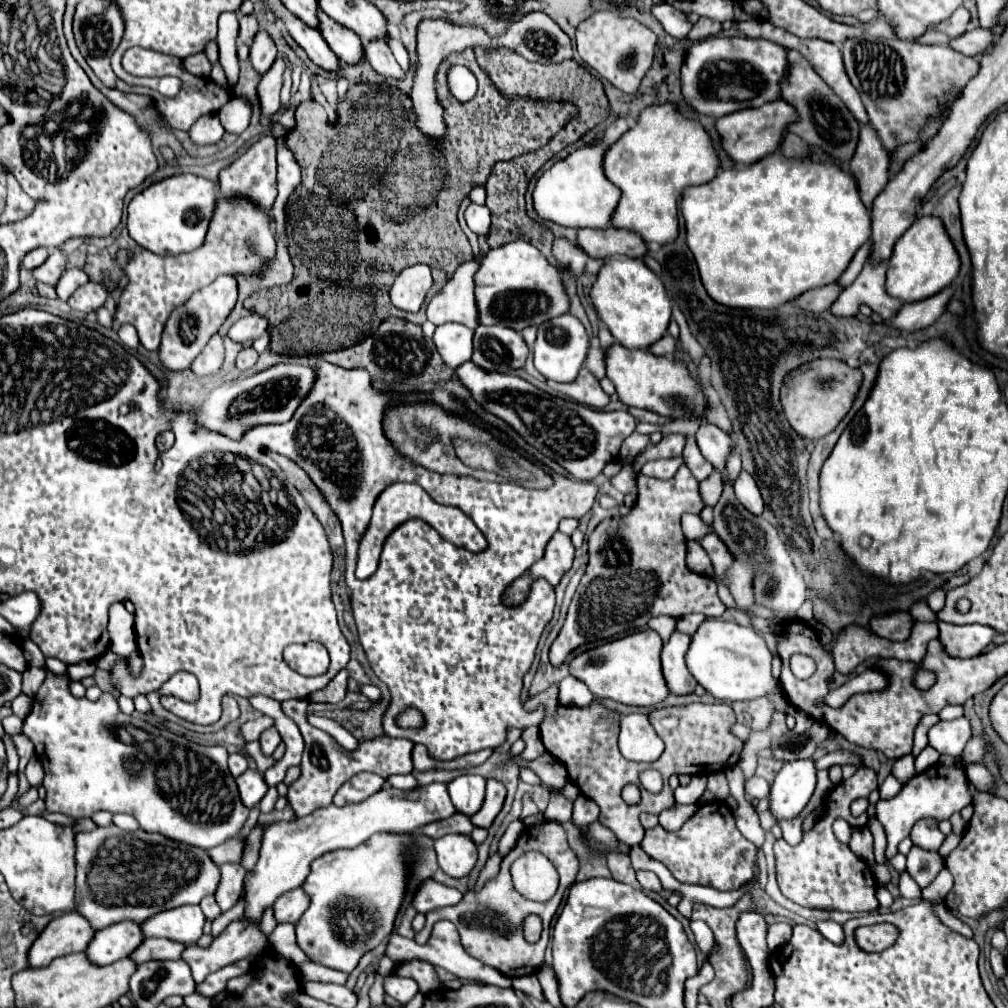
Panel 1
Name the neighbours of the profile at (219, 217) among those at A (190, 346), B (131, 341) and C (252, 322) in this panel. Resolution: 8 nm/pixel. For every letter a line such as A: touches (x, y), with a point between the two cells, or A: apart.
A: touches (185, 301)
B: touches (133, 326)
C: apart

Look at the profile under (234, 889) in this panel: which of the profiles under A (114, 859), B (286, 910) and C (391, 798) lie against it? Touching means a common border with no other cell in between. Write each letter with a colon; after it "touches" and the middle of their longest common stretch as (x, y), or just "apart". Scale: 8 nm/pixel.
A: touches (219, 880)
B: apart
C: touches (243, 880)

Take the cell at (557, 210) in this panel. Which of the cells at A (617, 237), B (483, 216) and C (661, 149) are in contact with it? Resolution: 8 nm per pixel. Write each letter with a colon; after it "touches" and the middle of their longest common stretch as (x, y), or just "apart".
A: touches (594, 227)
B: apart
C: touches (608, 178)

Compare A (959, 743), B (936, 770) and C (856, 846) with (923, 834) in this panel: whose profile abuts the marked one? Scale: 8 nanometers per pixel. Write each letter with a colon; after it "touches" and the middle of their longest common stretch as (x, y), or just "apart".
A: apart
B: touches (922, 818)
C: apart

